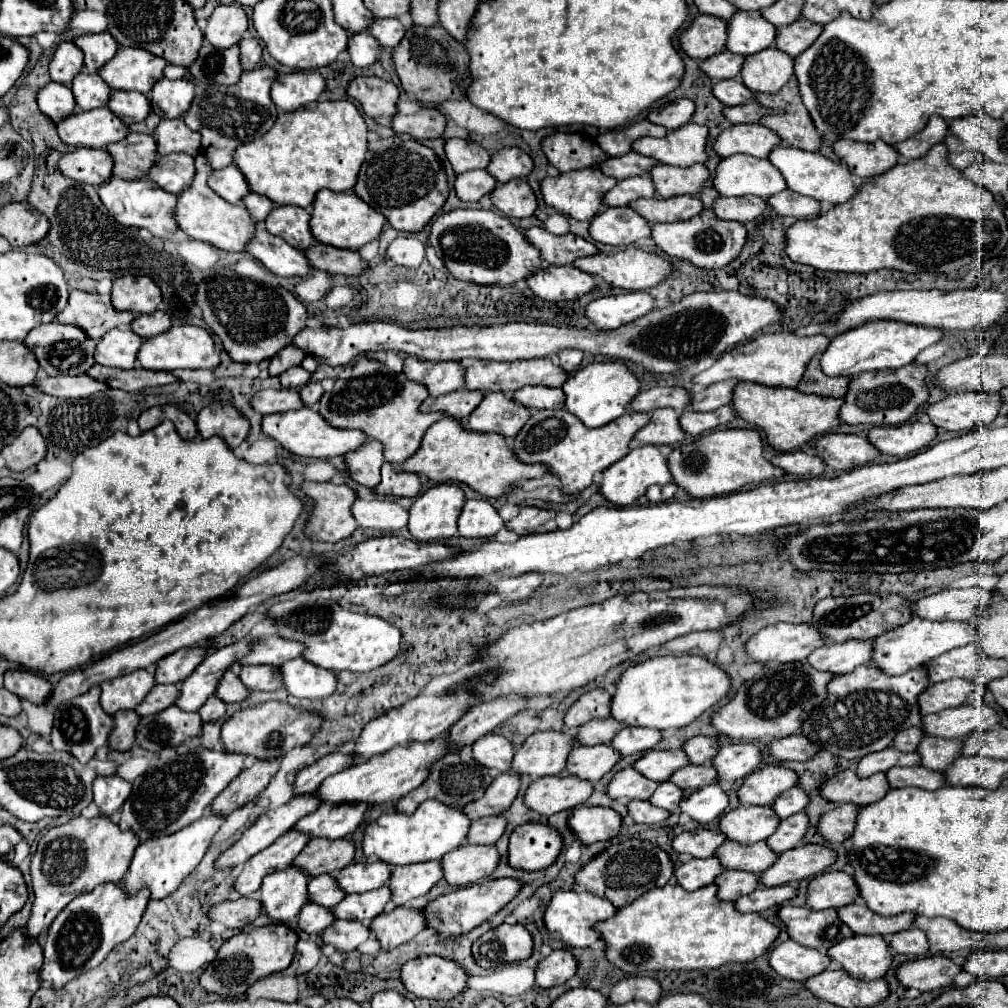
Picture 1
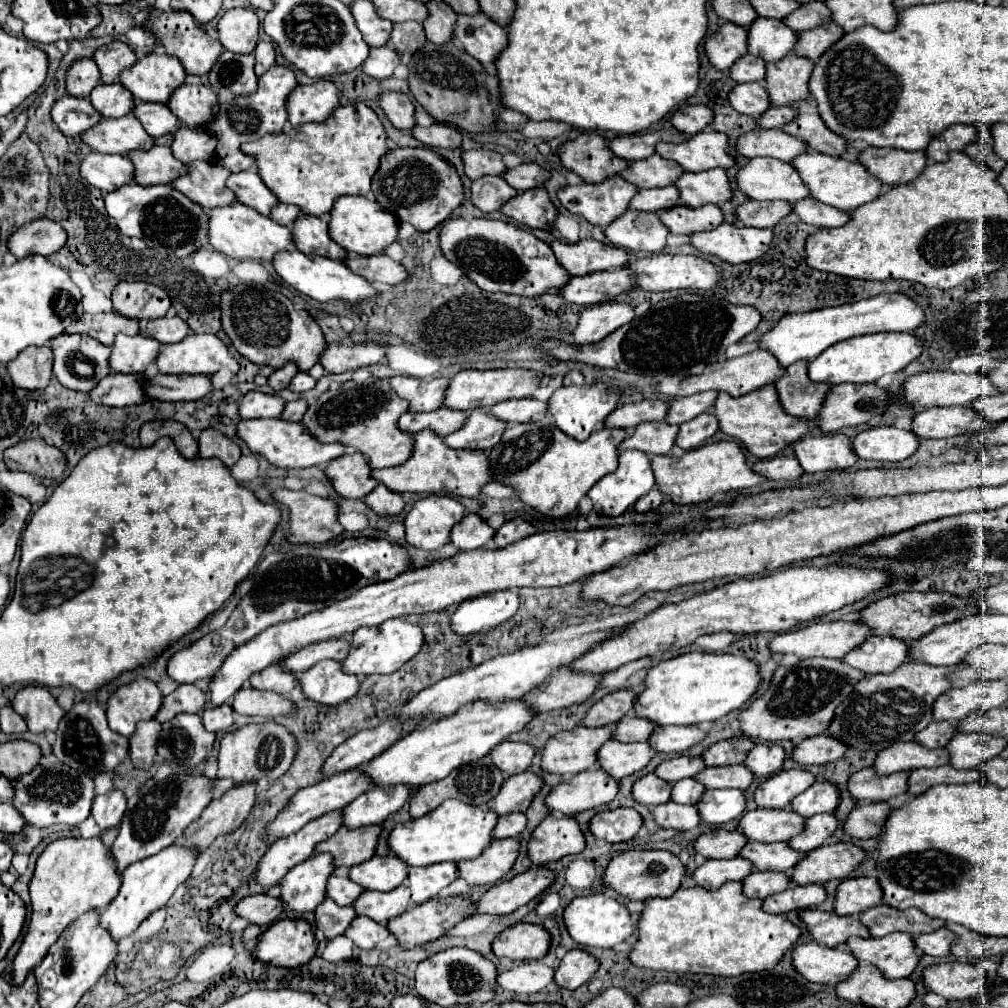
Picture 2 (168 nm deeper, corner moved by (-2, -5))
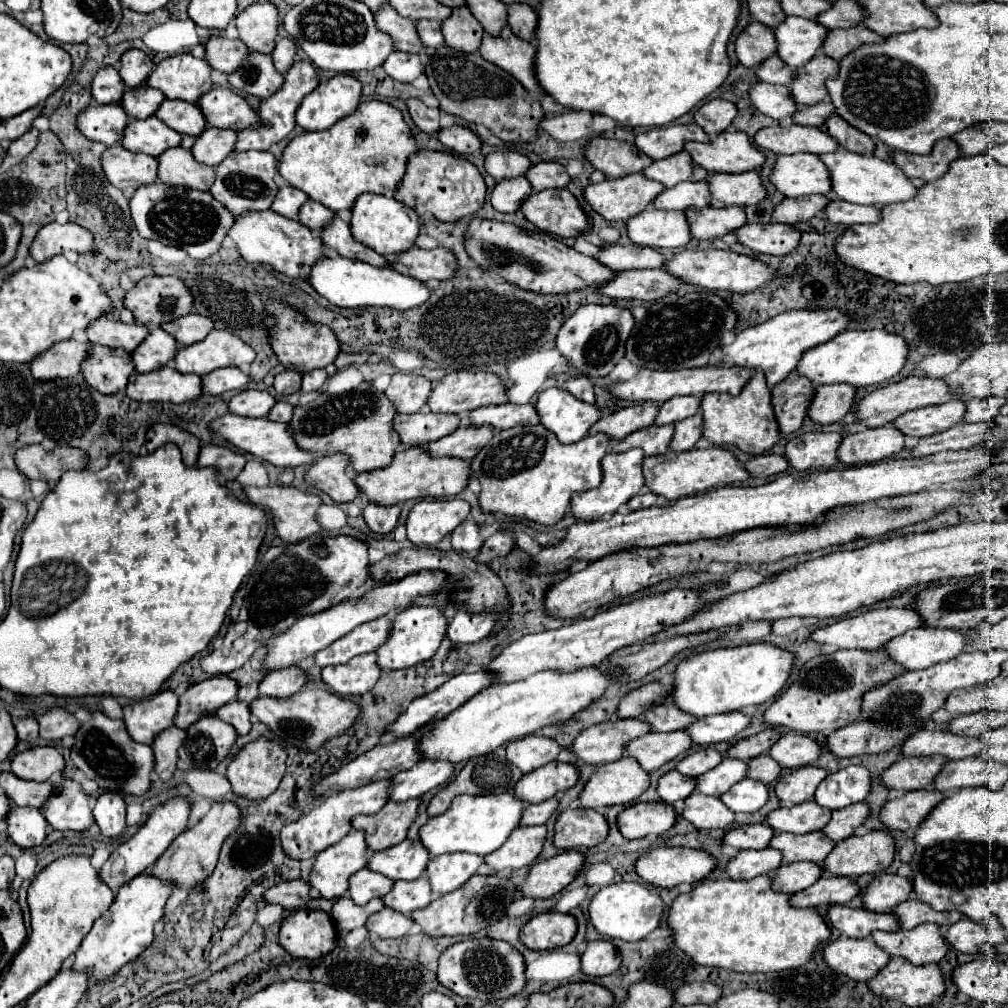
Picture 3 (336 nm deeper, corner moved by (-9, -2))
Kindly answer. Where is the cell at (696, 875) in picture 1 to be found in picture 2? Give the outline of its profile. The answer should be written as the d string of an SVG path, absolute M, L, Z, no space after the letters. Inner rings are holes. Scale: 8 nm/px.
M744 858L706 860L692 872L692 880L704 890L718 890L720 884L726 884L730 880L744 880L750 872L752 864Z

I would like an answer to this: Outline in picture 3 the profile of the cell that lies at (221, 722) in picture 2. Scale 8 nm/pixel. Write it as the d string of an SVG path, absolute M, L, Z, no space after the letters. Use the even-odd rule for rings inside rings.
M231 701L223 705L217 711L217 717L223 719L225 723L231 723L239 731L239 735L247 735L251 729L251 711L249 705L243 701Z

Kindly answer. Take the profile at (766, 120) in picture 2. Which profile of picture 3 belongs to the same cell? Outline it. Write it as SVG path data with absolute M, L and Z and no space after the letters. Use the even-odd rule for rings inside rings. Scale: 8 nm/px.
M817 103L817 105L811 105L811 107L801 107L795 115L793 115L793 119L795 119L795 123L797 125L809 125L809 127L821 127L827 119L829 119L829 115L835 115L837 111L835 111L835 105L833 103Z

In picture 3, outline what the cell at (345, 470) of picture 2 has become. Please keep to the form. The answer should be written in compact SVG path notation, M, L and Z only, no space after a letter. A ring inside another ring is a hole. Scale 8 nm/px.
M343 453L319 457L305 473L305 483L325 491L335 503L351 503L359 495L349 473L349 459Z

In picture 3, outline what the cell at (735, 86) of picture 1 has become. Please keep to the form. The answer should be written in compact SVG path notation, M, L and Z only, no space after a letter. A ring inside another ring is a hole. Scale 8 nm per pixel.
M757 83L751 89L751 101L753 105L763 111L765 115L773 119L791 117L799 107L785 85L769 85L769 83Z

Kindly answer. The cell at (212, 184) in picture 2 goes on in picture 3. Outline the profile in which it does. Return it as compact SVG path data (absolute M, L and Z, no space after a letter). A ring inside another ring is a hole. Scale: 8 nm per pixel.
M243 151L231 153L215 169L217 179L211 187L211 195L221 201L233 215L243 215L249 211L267 211L277 195L277 159L269 151Z

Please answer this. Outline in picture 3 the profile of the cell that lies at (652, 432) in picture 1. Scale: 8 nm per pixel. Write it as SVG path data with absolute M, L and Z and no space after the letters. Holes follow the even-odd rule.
M649 425L645 429L627 435L621 441L611 443L611 451L623 453L627 449L639 447L645 451L645 455L661 455L669 449L671 437L673 437L673 425Z

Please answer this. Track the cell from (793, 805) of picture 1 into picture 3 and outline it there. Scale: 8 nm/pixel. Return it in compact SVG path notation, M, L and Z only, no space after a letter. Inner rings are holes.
M849 765L827 775L815 791L815 801L829 809L843 809L865 801L871 793L871 773L863 765Z

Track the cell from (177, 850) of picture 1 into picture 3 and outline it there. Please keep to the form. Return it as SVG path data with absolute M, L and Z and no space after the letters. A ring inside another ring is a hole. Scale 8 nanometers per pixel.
M139 875L115 893L111 907L93 923L91 931L85 935L81 947L77 949L75 961L71 965L73 971L89 975L87 989L113 977L125 963L137 959L153 943L155 923L163 917L163 907L171 891L171 883L163 883L161 879L151 875Z

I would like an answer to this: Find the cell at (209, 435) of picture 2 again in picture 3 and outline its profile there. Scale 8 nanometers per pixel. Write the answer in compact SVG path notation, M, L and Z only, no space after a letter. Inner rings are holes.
M205 445L199 453L197 467L213 467L221 477L227 481L233 481L241 469L245 467L245 457L239 453L233 453L227 447L217 447L217 445Z

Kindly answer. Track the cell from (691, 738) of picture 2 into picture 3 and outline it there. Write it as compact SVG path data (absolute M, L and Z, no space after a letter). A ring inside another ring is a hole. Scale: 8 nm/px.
M731 711L727 715L709 715L707 719L697 719L687 727L695 745L711 745L729 741L751 725L751 715L741 711Z

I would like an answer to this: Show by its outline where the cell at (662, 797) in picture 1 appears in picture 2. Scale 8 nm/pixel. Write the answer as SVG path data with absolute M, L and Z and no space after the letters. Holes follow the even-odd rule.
M684 778L672 786L670 800L676 804L696 804L704 792L704 786L694 778Z

